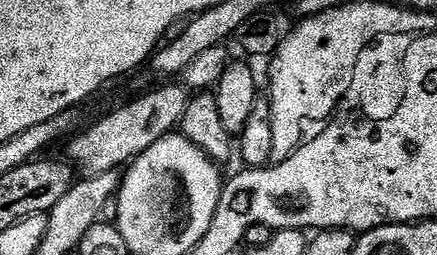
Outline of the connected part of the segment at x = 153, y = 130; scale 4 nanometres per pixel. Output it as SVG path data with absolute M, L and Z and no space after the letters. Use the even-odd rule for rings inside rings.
M160 84L157 90L120 106L109 112L105 118L94 123L89 130L84 130L68 146L67 161L81 175L101 174L127 167L146 148L158 144L167 134L179 127L182 116L188 107L189 91L183 85Z

